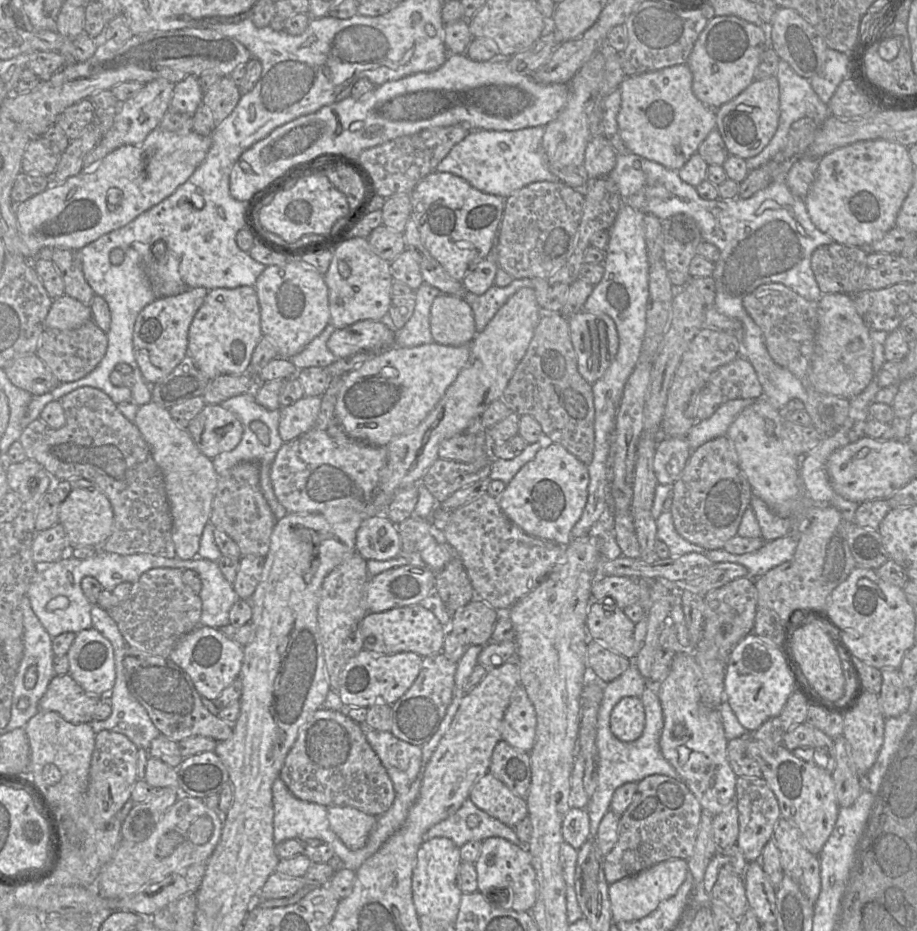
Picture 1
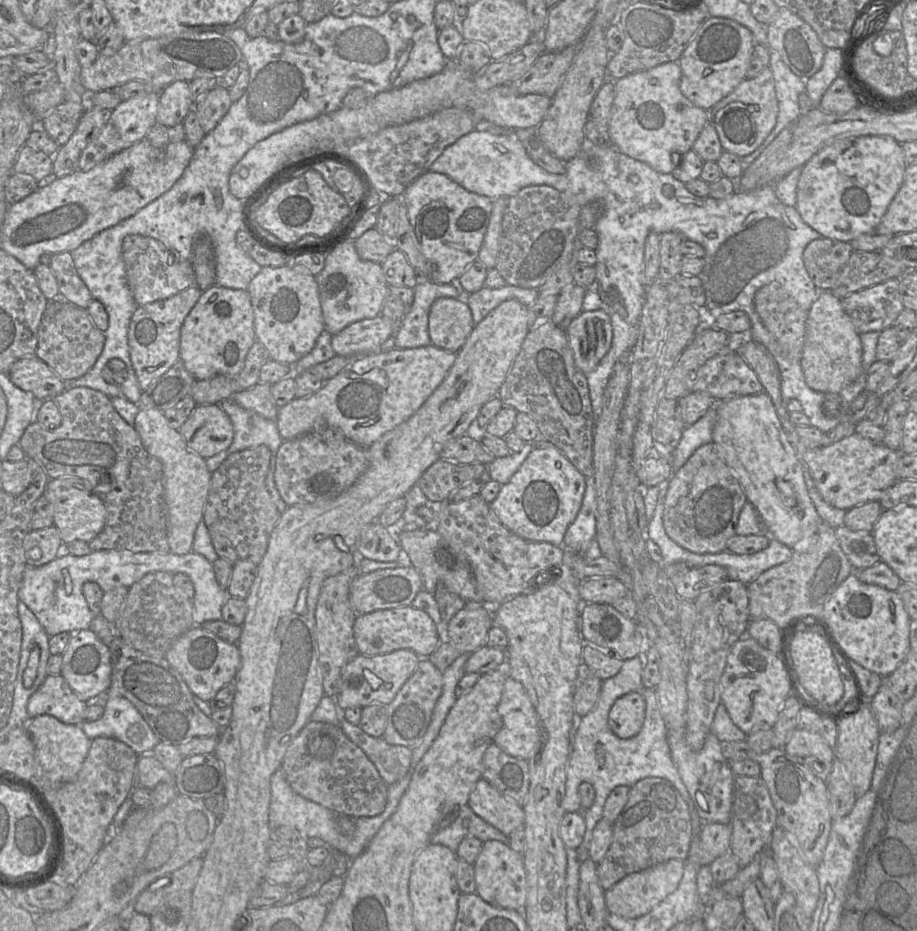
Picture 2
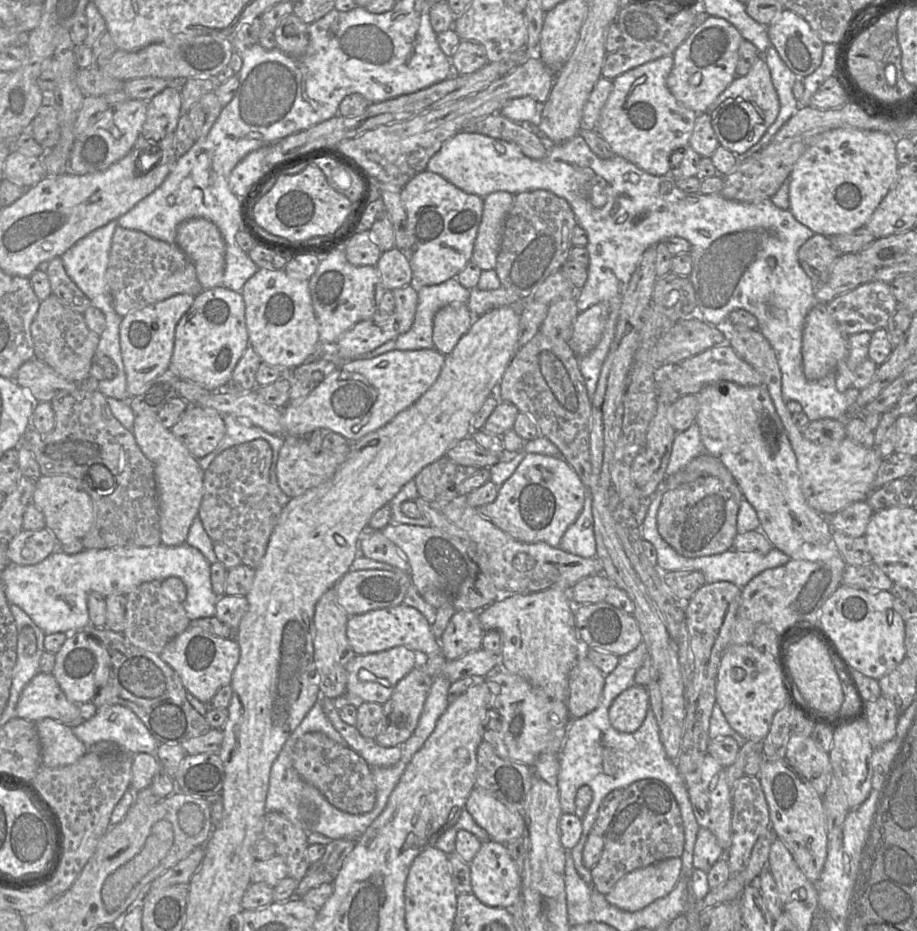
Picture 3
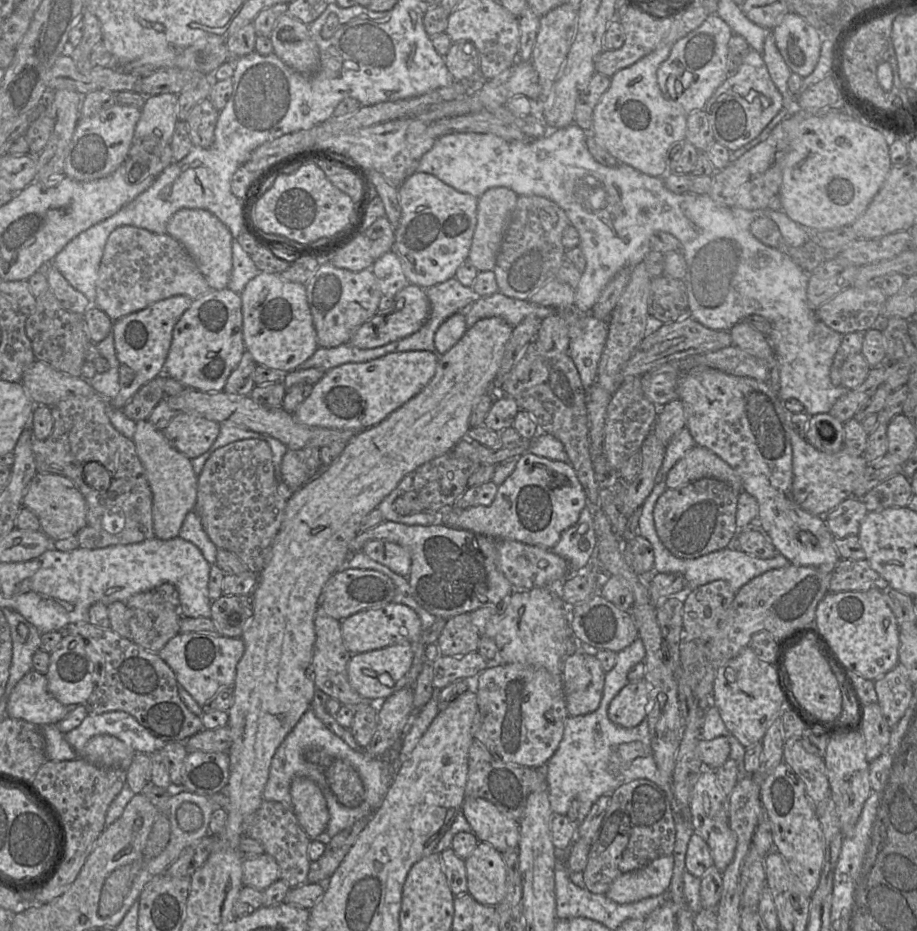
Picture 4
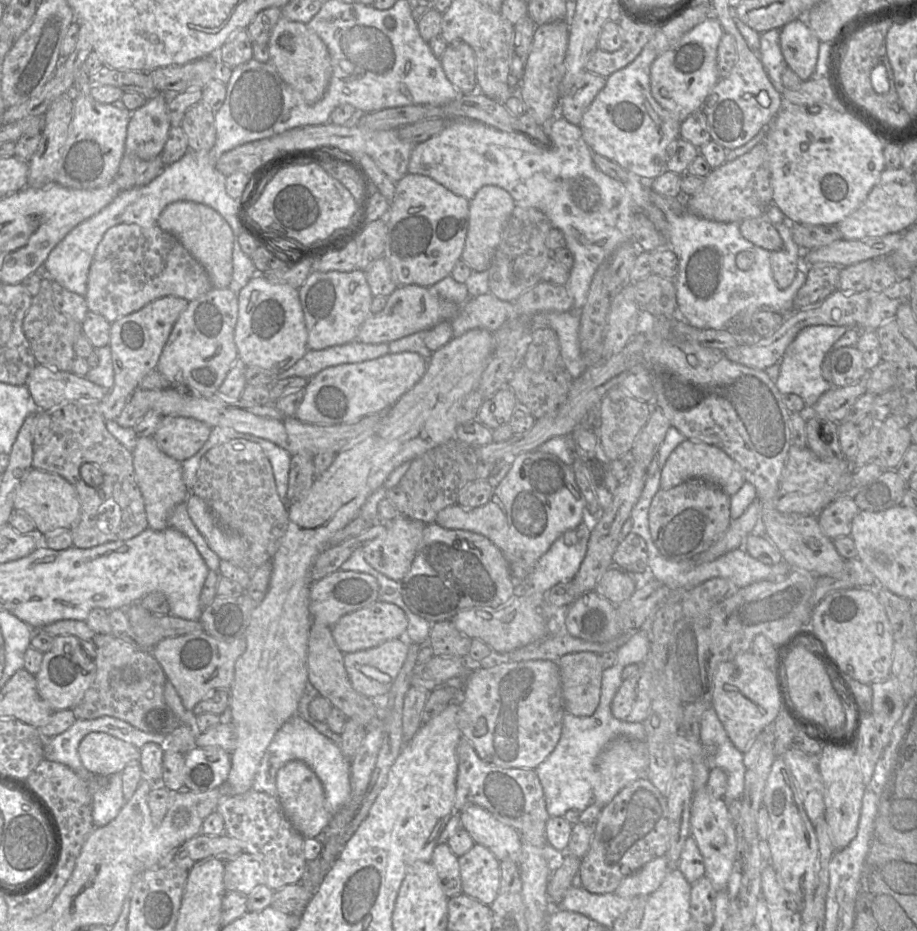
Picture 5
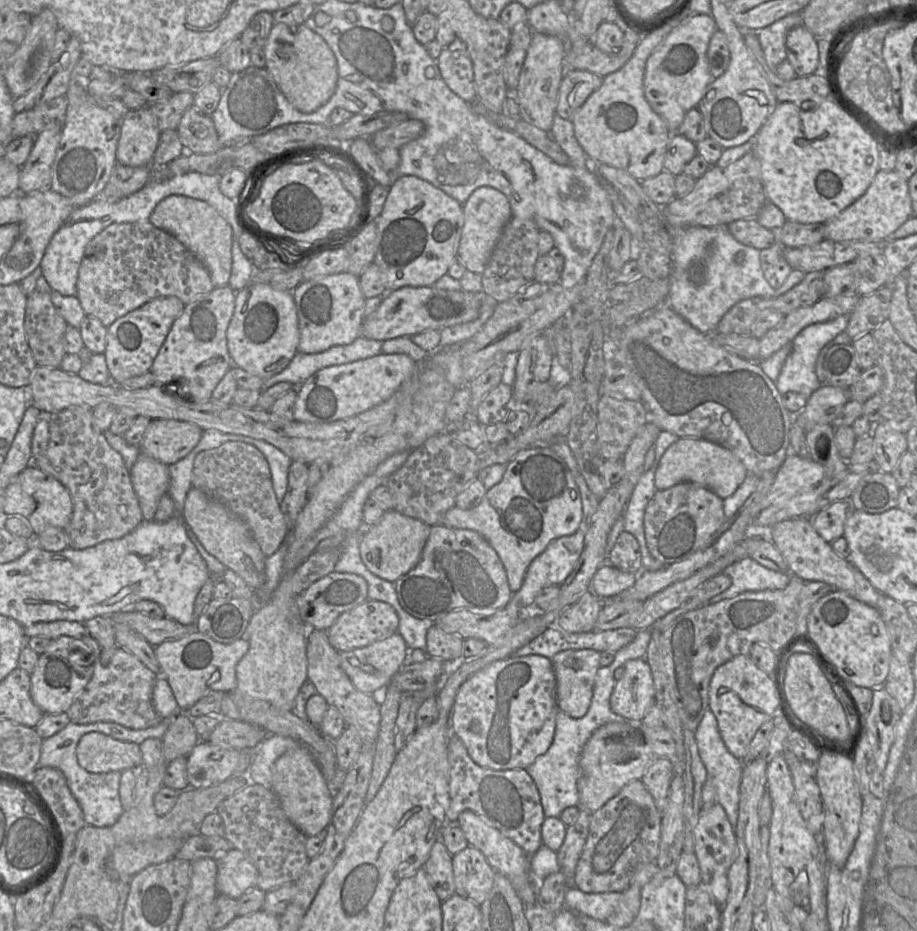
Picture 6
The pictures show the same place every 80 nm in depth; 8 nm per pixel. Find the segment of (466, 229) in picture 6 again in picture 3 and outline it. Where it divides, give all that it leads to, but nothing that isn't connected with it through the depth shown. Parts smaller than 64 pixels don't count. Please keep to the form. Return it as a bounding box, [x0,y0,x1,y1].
[472,191,514,271]

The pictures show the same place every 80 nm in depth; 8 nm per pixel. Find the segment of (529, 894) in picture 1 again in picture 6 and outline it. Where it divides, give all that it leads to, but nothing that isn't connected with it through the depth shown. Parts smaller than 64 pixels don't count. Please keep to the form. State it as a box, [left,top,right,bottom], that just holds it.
[452,846,495,906]

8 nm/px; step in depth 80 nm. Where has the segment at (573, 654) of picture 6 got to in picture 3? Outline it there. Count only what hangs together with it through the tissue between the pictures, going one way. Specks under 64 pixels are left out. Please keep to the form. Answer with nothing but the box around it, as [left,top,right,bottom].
[568,657,605,719]

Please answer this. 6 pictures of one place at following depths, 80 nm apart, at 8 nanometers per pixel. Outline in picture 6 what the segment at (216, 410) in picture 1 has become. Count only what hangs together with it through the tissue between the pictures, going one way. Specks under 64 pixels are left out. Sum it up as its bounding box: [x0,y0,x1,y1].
[139,419,203,465]

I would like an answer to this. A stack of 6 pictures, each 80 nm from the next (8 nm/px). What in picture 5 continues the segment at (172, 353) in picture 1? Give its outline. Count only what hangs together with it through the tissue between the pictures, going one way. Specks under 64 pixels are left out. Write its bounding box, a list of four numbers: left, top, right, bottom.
[99,296,188,421]

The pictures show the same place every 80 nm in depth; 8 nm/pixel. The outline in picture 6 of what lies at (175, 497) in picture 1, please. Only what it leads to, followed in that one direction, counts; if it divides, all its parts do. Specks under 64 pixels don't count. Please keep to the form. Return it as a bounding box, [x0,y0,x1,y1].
[130,452,169,520]

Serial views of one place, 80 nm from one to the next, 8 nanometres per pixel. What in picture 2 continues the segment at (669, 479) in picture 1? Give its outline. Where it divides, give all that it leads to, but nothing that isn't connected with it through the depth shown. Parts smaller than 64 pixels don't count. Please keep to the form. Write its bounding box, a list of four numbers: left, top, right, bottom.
[635,441,674,487]

